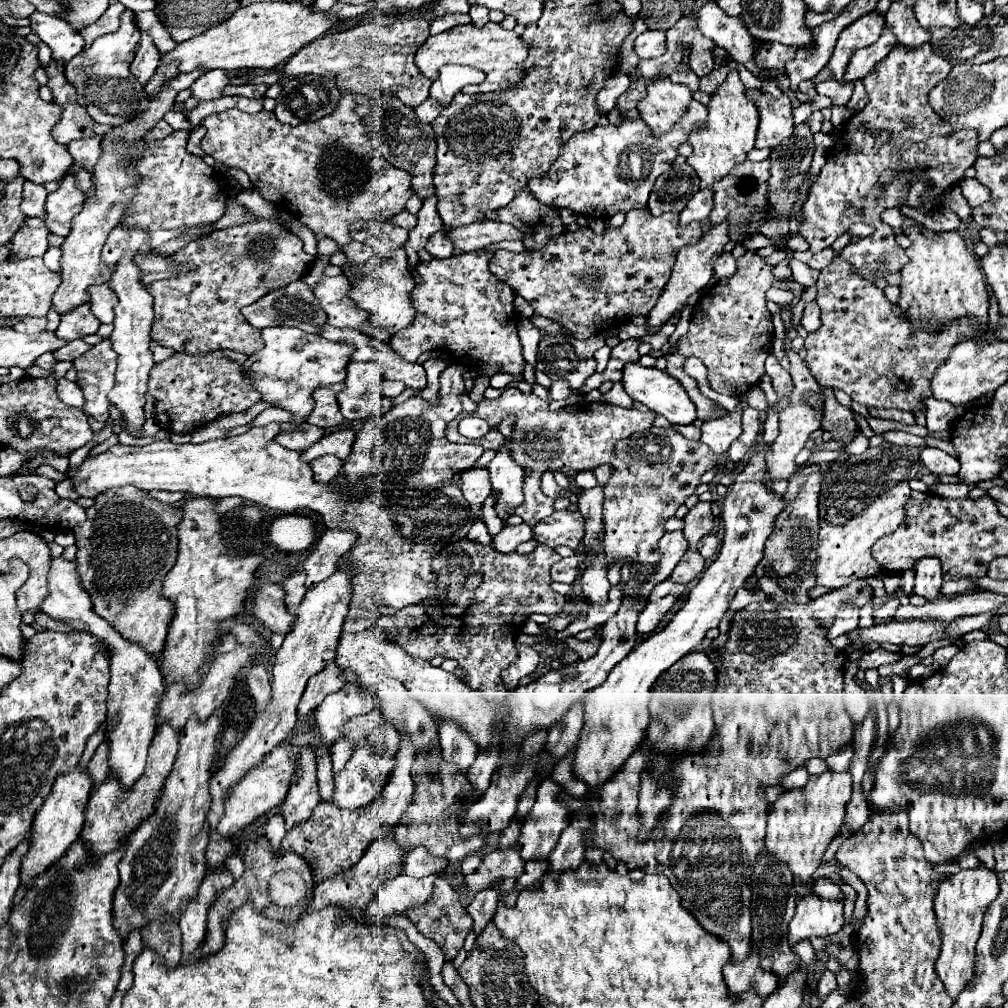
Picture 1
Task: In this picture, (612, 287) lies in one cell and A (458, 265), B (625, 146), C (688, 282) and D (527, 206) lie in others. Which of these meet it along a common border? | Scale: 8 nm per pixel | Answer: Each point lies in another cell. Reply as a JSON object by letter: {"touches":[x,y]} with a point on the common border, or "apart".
{"A":{"touches":[497,277]},"B":{"touches":[636,208]},"C":{"touches":[671,271]},"D":{"touches":[537,249]}}

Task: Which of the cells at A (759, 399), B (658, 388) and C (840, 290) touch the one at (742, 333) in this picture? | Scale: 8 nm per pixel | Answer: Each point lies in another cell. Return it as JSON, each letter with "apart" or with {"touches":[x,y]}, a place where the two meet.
{"A":{"touches":[750,389]},"B":{"touches":[669,374]},"C":"apart"}

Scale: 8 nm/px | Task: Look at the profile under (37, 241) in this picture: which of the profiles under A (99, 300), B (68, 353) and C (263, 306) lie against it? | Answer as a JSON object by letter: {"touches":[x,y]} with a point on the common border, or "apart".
{"A":"apart","B":"apart","C":"apart"}

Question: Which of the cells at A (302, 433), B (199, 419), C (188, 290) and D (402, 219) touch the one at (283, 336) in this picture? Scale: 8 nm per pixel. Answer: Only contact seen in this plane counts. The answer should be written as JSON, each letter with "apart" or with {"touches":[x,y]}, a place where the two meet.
{"A":{"touches":[297,425]},"B":{"touches":[251,378]},"C":{"touches":[262,344]},"D":"apart"}

